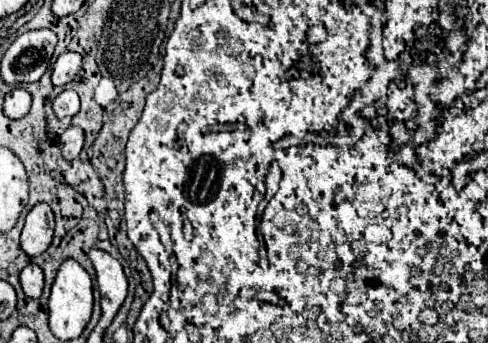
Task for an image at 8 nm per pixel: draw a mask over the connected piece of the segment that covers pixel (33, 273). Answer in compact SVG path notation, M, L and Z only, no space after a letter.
M30 263L20 273L20 283L22 283L22 289L24 289L26 297L38 299L42 295L42 289L44 289L44 271L38 265Z

